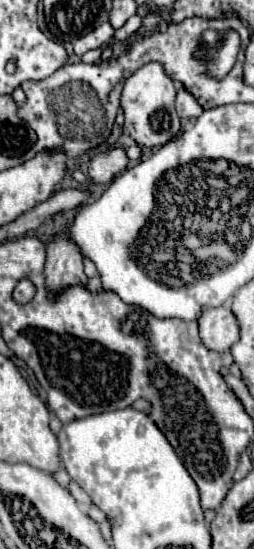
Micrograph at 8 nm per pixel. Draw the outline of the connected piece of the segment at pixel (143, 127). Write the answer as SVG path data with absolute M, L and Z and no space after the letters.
M161 63L143 65L125 81L121 109L125 113L123 129L143 147L161 147L179 133L181 125L175 113L175 85Z

